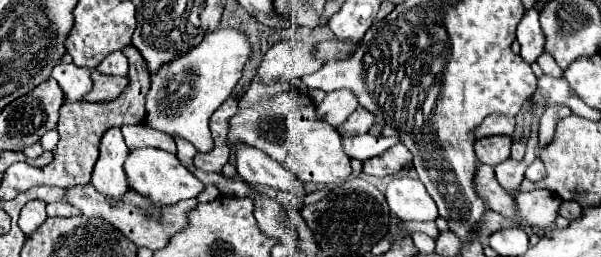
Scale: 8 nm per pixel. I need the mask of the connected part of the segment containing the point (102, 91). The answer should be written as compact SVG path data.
M92 71L92 91L90 95L86 95L84 101L110 101L110 99L116 99L122 89L128 85L128 79L126 77L108 77L108 75L102 75L98 71Z

